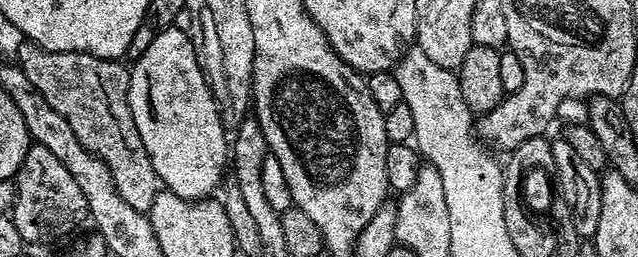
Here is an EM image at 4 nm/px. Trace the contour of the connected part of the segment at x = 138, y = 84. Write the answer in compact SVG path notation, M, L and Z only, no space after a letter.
M169 24L158 29L155 40L151 40L151 45L147 47L147 52L139 56L132 63L129 70L129 103L131 104L131 116L135 120L135 128L139 128L139 140L143 140L143 148L147 148L147 156L151 156L151 164L155 168L160 185L166 190L170 190L175 196L184 198L208 198L218 189L222 179L227 174L227 163L231 158L231 142L227 137L227 128L221 123L221 117L217 111L217 105L213 99L213 93L209 91L209 85L205 79L205 73L201 70L201 65L197 59L197 48L192 37L189 38L180 30L180 25Z

